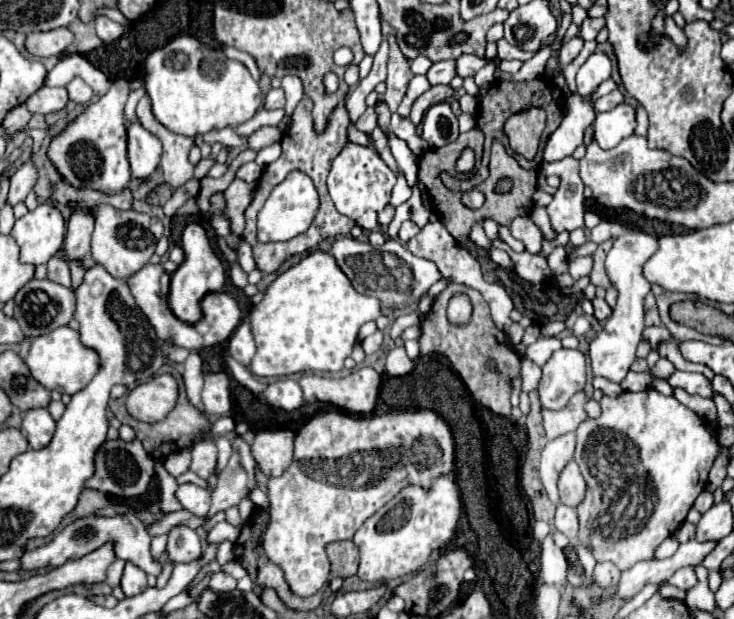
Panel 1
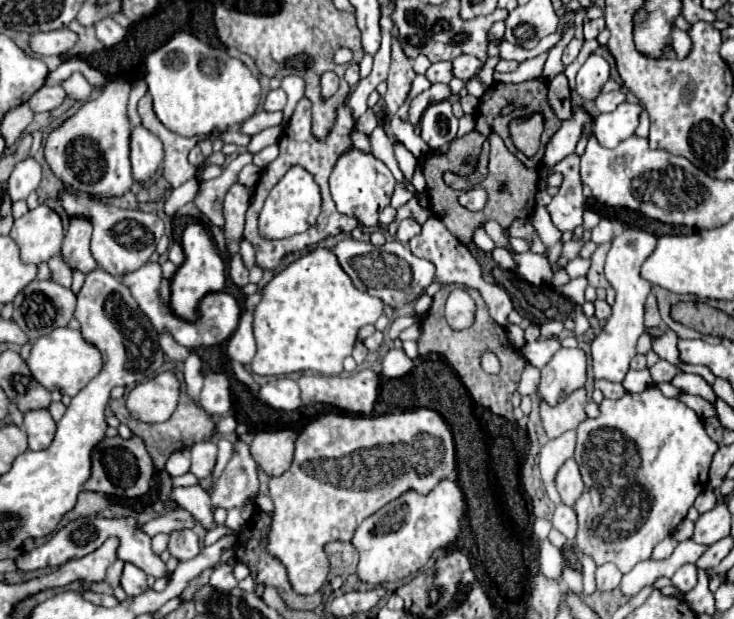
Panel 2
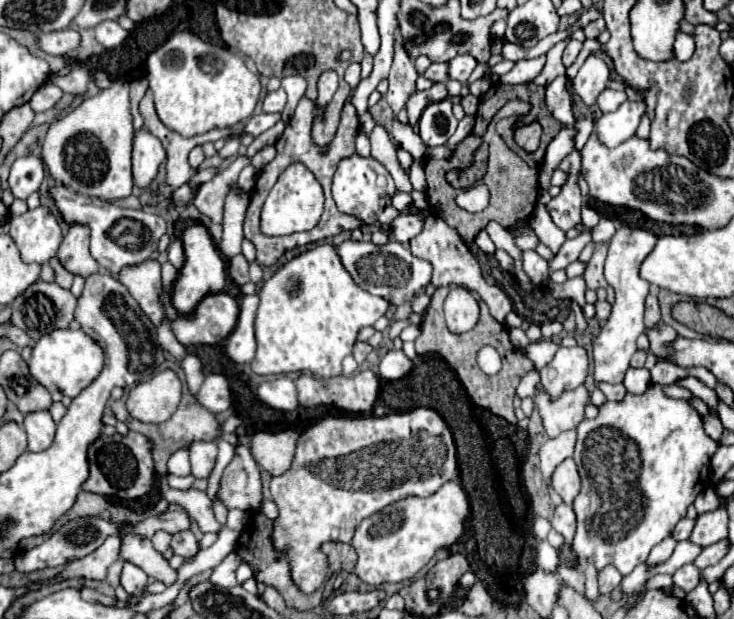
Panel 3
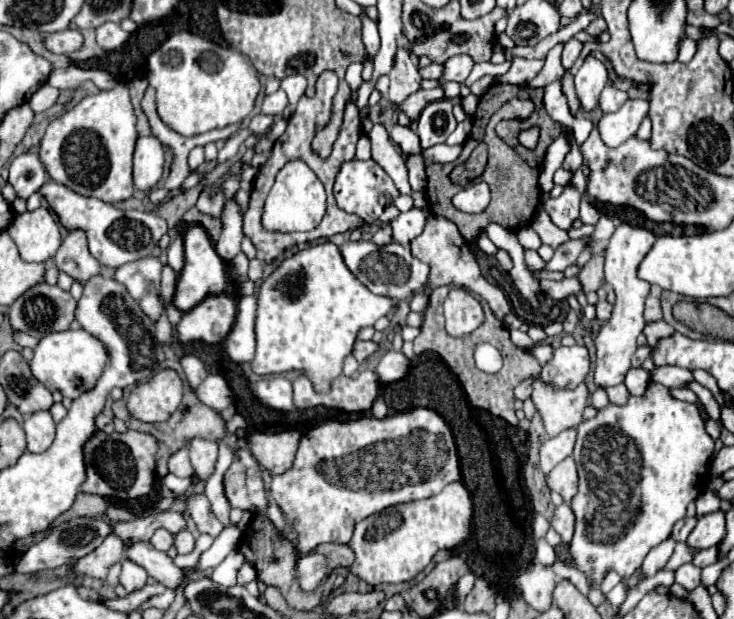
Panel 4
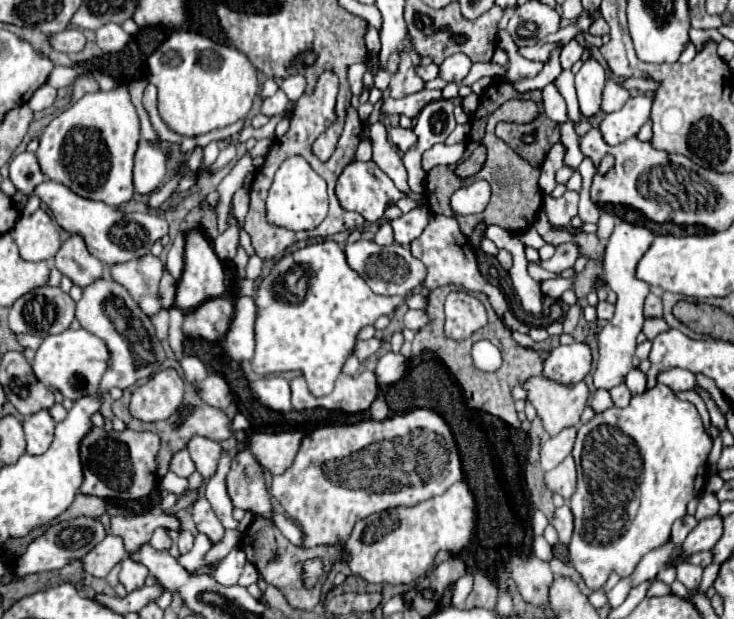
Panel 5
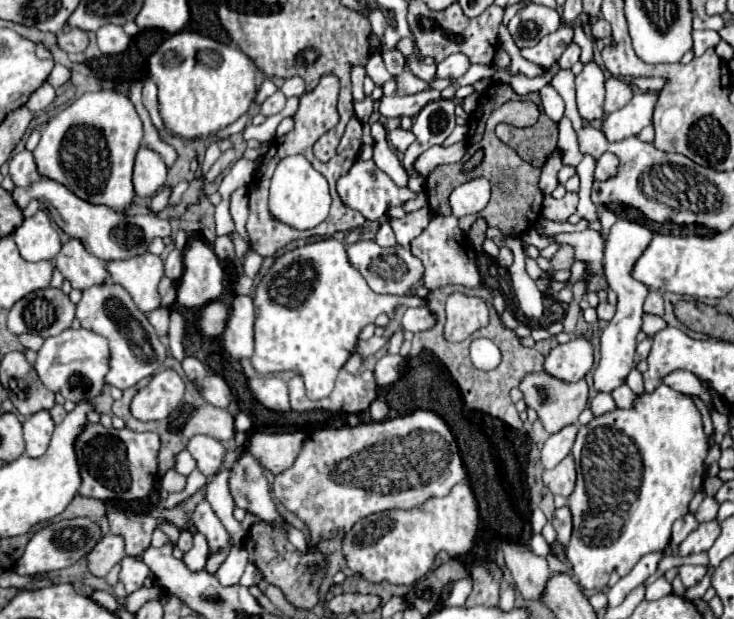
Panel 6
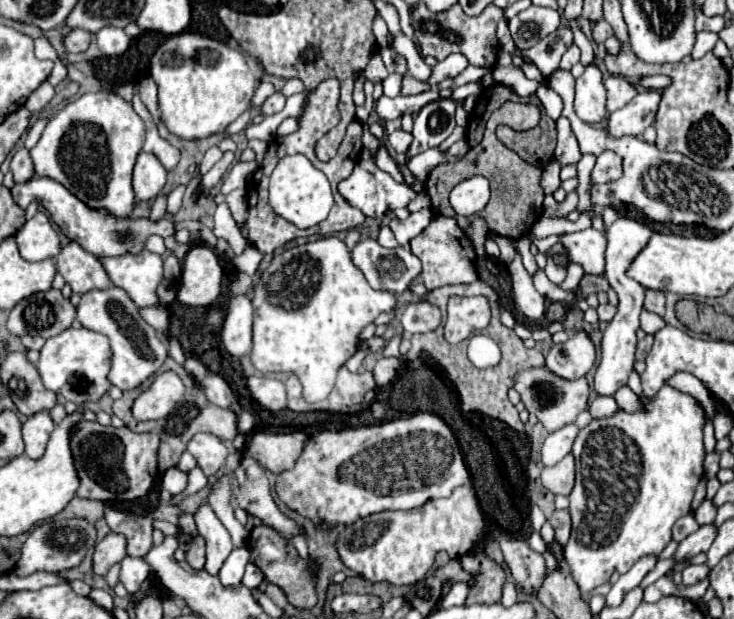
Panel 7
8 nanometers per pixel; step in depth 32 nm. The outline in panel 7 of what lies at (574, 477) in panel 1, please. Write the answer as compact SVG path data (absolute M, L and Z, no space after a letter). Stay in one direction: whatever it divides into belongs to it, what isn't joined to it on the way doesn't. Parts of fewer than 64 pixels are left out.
M568 454L564 460L560 460L552 468L542 470L542 484L552 494L568 496L574 488L574 456Z

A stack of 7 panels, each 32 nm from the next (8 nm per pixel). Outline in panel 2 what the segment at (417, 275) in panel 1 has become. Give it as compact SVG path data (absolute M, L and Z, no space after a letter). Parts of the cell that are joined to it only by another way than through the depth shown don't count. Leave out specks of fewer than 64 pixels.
M348 238L338 242L332 252L336 254L342 270L352 278L358 290L378 296L386 306L392 308L412 304L436 280L436 266L432 266L432 262L428 260L416 258L398 240L388 240L384 246L372 246L370 242L358 242L354 238Z

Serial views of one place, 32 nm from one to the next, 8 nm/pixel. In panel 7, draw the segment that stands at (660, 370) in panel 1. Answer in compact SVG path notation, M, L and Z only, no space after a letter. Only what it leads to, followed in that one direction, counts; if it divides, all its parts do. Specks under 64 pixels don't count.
M676 372L672 378L668 378L668 384L680 392L686 392L686 394L692 394L698 402L702 402L704 410L706 410L706 416L708 418L714 418L716 414L716 408L714 408L714 398L708 394L708 390L704 390L704 384L688 374L688 372Z

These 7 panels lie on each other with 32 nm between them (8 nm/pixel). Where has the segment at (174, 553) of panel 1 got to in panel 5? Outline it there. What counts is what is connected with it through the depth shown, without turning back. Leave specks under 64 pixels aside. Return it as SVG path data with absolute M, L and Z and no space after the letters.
M180 530L180 536L178 536L178 550L180 550L180 554L186 554L186 552L190 552L192 550L192 544L194 544L194 536L190 534L190 532L186 532L186 530Z

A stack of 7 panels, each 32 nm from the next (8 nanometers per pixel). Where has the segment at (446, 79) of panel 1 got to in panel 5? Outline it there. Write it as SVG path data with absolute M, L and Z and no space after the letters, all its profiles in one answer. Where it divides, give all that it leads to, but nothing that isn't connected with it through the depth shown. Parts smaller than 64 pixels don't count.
M430 64L430 66L416 66L416 72L422 80L434 80L440 76L440 68L436 64Z

